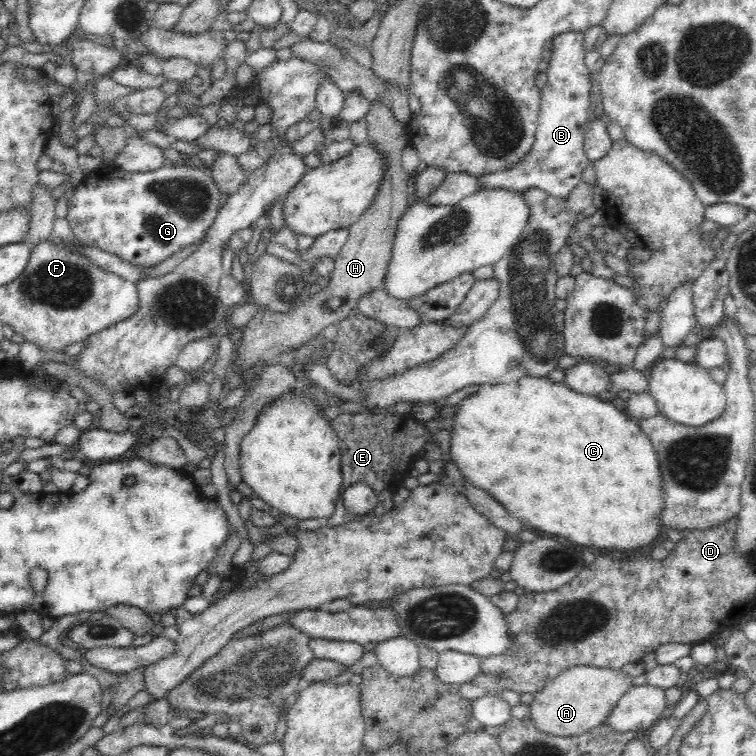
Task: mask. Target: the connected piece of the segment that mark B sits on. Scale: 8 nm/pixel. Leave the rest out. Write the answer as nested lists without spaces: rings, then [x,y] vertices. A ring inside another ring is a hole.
[[[570,30],[550,40],[548,49],[552,55],[545,70],[546,84],[540,89],[541,107],[534,144],[530,152],[512,168],[479,175],[482,189],[524,191],[535,187],[556,198],[566,199],[581,182],[581,174],[589,165],[583,142],[591,90],[591,75],[585,65],[584,33]]]

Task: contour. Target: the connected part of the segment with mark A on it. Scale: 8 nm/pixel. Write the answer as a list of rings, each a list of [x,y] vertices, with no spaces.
[[[580,665],[564,670],[535,693],[529,718],[540,731],[554,736],[579,736],[605,724],[618,700],[634,688],[633,678],[622,669]]]

